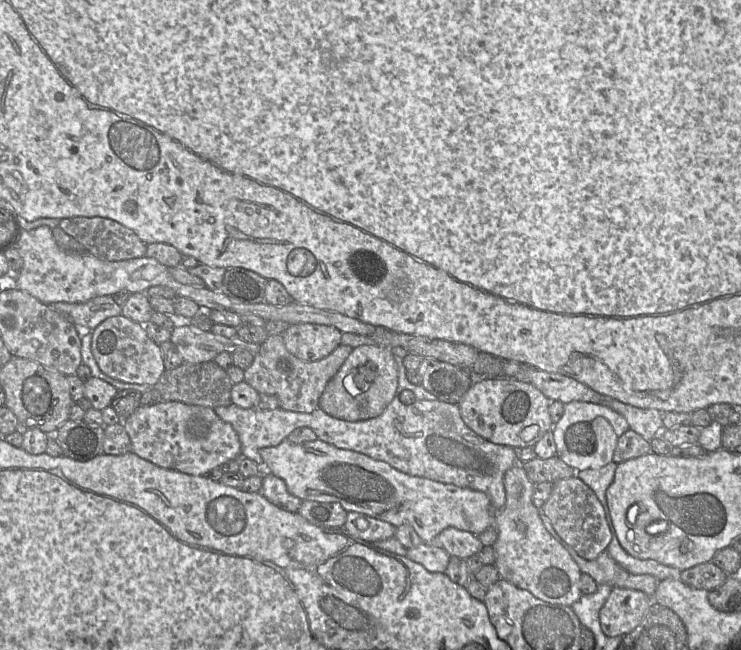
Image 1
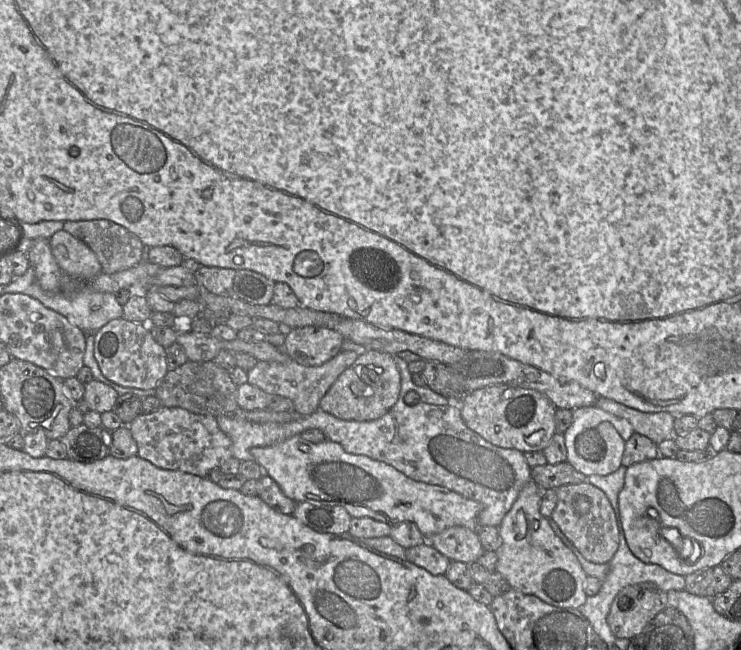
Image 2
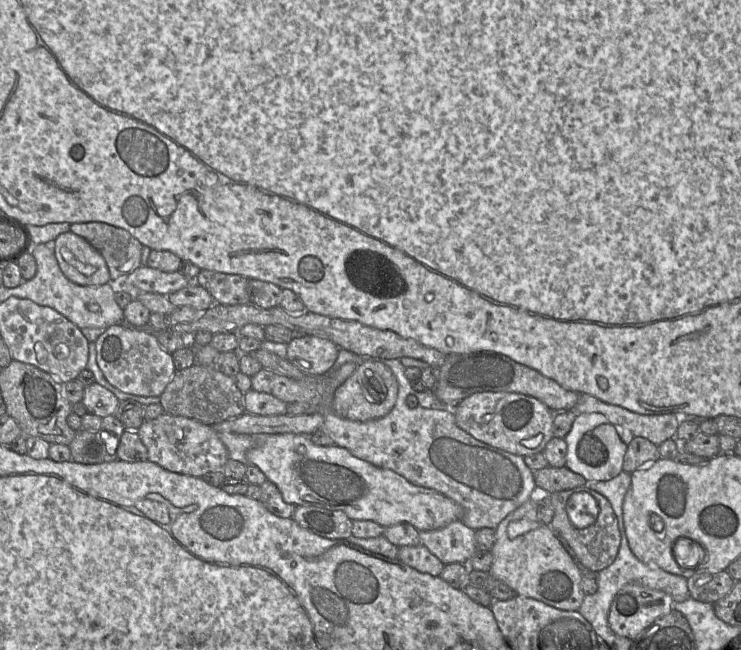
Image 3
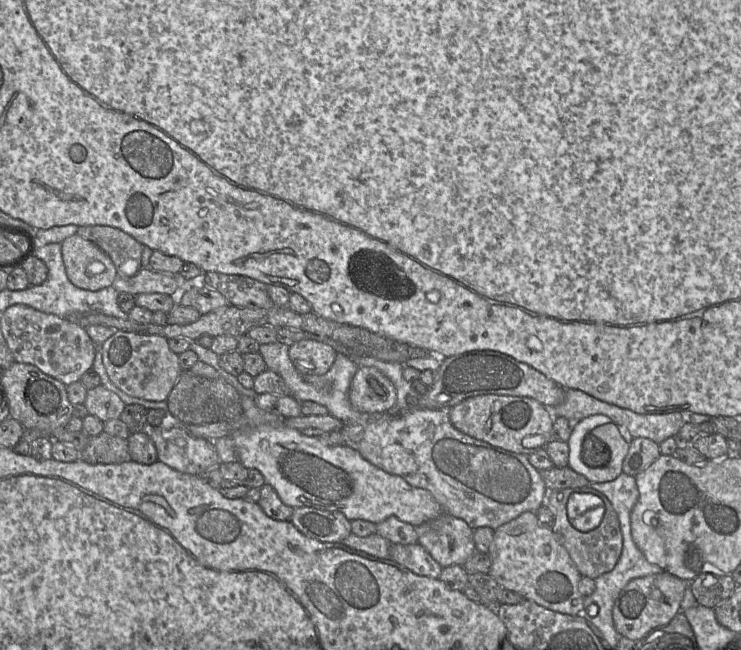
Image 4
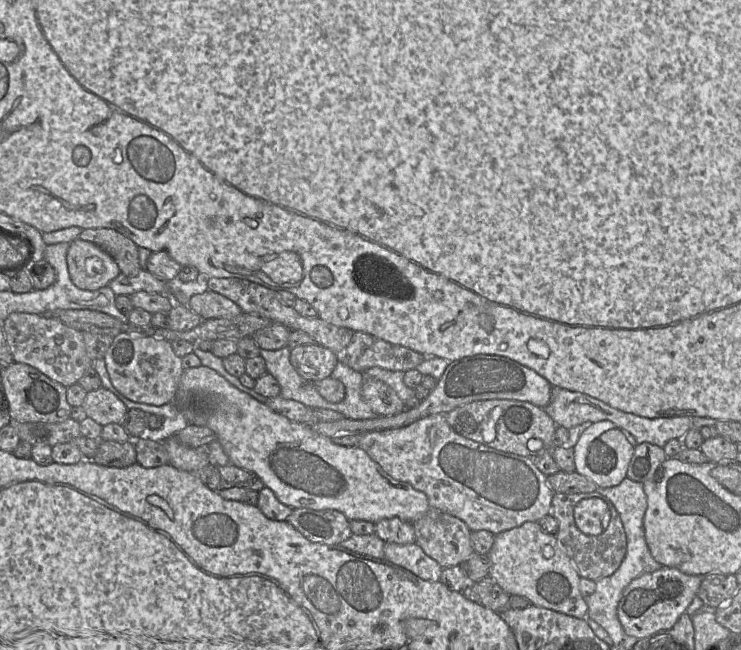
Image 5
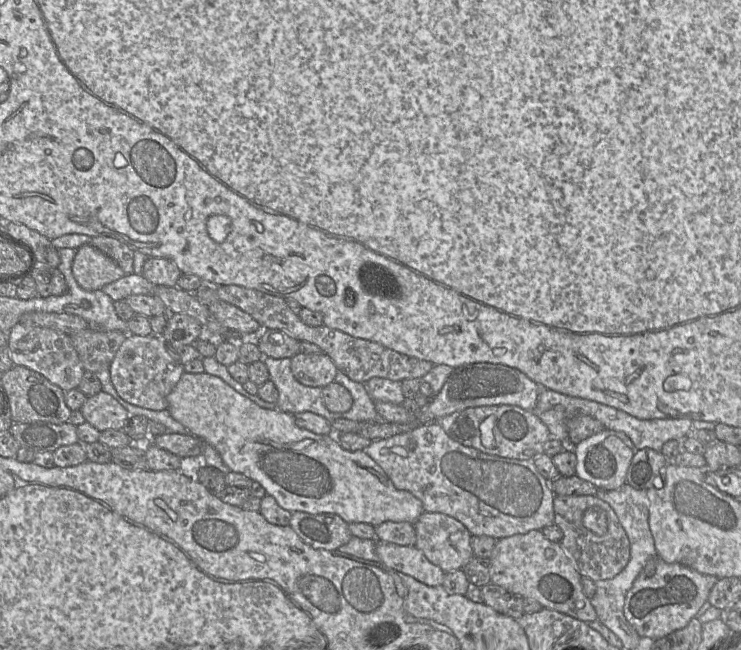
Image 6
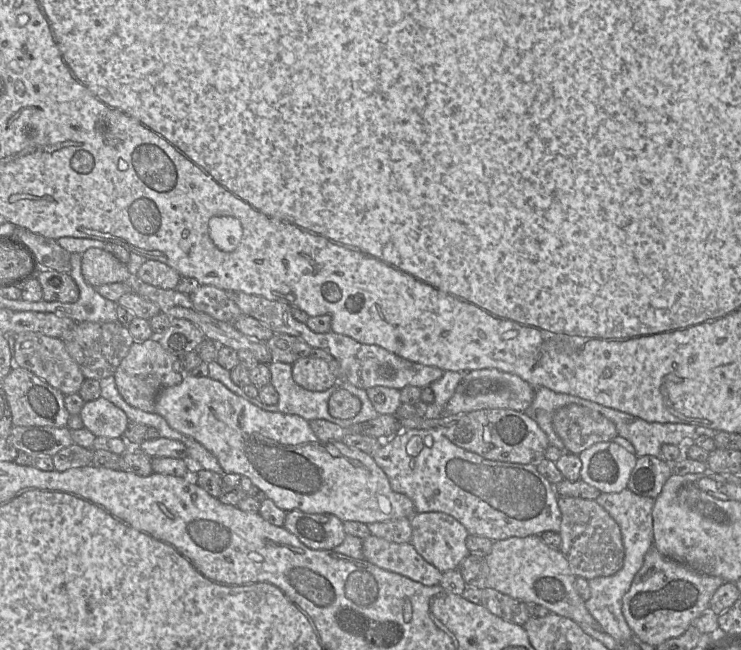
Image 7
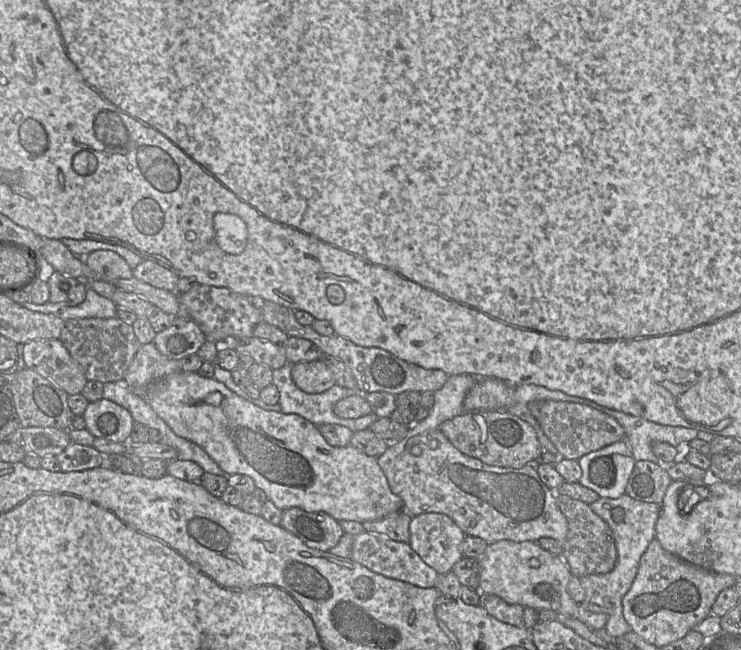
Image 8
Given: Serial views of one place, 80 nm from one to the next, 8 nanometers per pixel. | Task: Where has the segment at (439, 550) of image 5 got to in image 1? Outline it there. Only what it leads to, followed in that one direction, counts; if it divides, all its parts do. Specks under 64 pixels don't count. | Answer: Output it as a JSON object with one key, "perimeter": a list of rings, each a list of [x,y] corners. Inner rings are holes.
{"perimeter":[[[453,527],[444,529],[431,544],[443,548],[451,557],[465,560],[483,547],[476,535]]]}

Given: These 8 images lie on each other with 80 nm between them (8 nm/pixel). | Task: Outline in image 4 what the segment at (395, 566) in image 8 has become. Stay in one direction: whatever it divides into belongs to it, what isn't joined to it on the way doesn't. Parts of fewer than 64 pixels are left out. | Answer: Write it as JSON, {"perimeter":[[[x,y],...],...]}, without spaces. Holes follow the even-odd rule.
{"perimeter":[[[419,543],[391,544],[389,556],[393,561],[420,576],[436,579],[443,569]]]}

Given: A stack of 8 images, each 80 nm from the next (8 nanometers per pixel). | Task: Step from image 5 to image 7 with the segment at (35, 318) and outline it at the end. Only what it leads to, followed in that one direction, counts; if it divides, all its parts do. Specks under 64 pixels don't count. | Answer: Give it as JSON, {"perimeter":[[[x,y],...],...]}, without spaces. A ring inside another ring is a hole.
{"perimeter":[[[22,332],[16,336],[7,336],[14,365],[23,367],[40,377],[64,395],[78,393],[85,377],[78,364],[68,353],[61,338],[55,338],[35,332]]]}

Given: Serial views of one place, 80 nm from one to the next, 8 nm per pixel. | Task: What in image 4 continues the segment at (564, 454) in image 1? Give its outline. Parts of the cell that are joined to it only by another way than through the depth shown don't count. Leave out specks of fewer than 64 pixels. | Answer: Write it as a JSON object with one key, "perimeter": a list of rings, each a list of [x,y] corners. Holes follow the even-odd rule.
{"perimeter":[[[602,414],[592,415],[573,423],[568,440],[568,467],[583,475],[590,483],[603,483],[616,479],[623,473],[623,462],[634,437],[625,426],[617,426]]]}

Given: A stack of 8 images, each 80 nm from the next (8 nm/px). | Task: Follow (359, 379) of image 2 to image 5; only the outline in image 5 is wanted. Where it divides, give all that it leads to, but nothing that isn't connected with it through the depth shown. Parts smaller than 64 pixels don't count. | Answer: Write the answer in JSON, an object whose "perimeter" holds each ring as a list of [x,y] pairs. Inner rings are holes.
{"perimeter":[[[366,379],[361,394],[363,400],[378,416],[393,416],[406,409],[405,403],[396,392],[378,379]]]}

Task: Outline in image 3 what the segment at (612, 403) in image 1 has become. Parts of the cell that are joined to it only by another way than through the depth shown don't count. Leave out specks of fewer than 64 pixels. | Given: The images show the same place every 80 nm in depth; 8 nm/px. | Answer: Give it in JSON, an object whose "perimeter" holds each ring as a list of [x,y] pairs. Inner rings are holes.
{"perimeter":[[[580,394],[578,403],[572,409],[574,414],[601,413],[604,414],[612,424],[620,424],[628,428],[634,436],[647,438],[657,446],[665,440],[675,438],[681,418],[673,413],[662,414],[640,414],[630,411],[618,405],[606,403],[589,394]]]}

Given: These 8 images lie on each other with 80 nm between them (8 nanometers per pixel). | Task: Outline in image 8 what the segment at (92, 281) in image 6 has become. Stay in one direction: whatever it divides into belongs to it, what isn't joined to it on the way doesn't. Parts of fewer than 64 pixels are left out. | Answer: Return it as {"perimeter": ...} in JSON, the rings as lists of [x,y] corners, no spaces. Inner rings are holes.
{"perimeter":[[[96,250],[84,257],[85,264],[99,277],[98,281],[113,283],[118,279],[134,278],[133,270],[117,253]]]}

